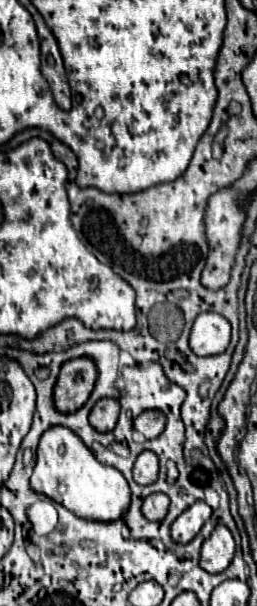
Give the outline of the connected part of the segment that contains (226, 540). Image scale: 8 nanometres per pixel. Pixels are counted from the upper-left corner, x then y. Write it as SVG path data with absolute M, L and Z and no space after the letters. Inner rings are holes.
M216 526L212 536L204 540L204 546L200 552L200 566L206 572L218 574L230 566L234 552L236 552L236 544L230 530L226 526Z

